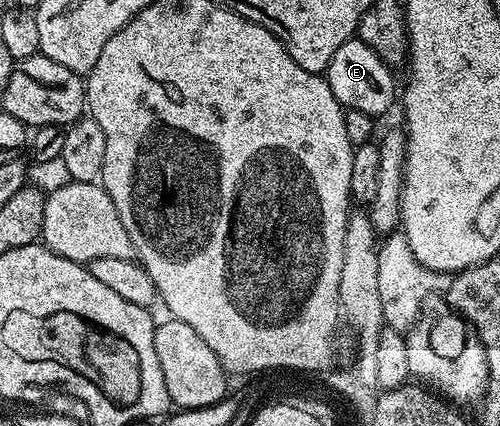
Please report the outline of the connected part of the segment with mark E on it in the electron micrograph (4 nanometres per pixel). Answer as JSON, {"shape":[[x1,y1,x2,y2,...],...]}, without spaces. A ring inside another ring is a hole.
{"shape":[[354,37,339,45,335,57,331,57,331,65,323,74,331,85,331,93,335,93,335,101,339,101,346,111,380,117,387,114,393,102,399,99,399,83,393,80,393,71,394,68,384,63,371,45]]}

